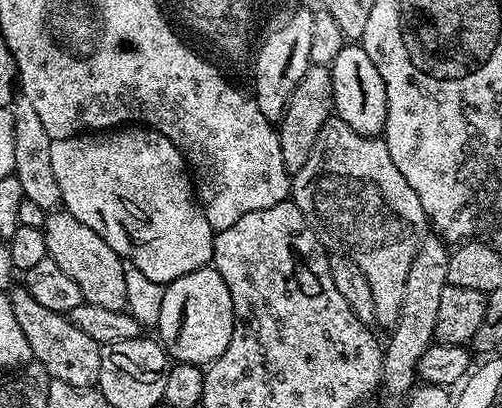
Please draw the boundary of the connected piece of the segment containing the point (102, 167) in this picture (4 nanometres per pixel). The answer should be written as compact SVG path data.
M119 128L114 132L91 132L79 134L76 138L57 138L52 141L51 147L53 172L57 176L57 184L61 187L63 197L62 209L77 216L77 220L81 220L81 224L93 228L93 232L97 232L97 236L101 236L101 240L105 240L105 244L109 244L109 248L113 248L113 252L117 252L120 258L130 263L134 269L145 272L145 276L149 276L149 280L166 284L189 272L200 270L202 266L211 262L216 231L212 230L209 220L205 220L205 212L193 185L193 175L187 162L183 159L182 152L173 144L173 140L161 136L161 132L150 128Z

